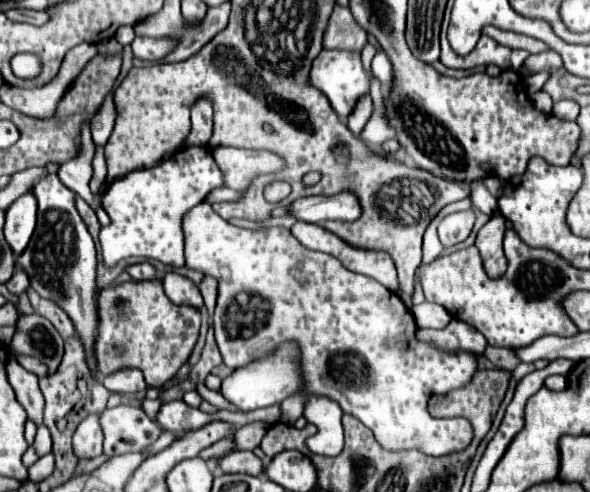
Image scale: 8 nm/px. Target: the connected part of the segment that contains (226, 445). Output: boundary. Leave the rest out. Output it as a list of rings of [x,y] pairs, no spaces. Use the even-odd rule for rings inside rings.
[[[227,437],[227,439],[223,439],[223,441],[211,445],[209,449],[203,449],[203,453],[199,453],[199,457],[203,457],[205,461],[209,461],[209,459],[213,459],[215,455],[219,457],[219,455],[229,453],[231,449],[235,449],[235,439],[233,439],[233,437]]]

